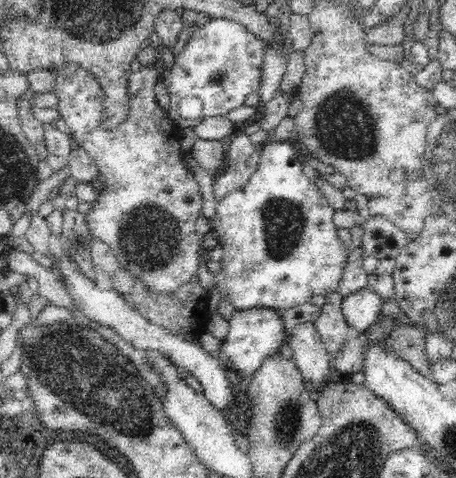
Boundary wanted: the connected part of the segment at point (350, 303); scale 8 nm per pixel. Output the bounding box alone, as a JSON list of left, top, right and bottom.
[343,287,384,333]

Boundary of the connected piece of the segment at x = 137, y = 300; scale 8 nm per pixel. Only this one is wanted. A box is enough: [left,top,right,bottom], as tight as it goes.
[129,274,211,337]

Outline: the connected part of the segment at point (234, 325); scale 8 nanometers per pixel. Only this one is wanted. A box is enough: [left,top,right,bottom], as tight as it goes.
[216,308,288,380]

